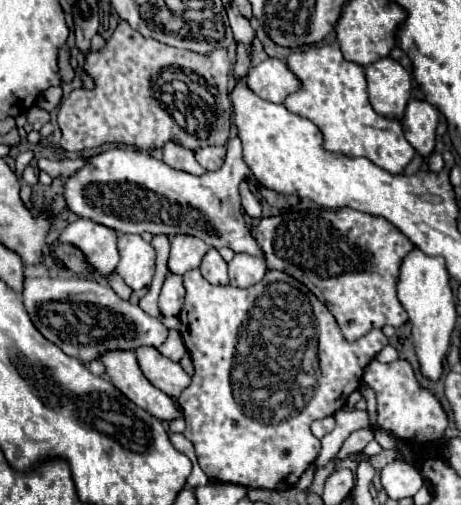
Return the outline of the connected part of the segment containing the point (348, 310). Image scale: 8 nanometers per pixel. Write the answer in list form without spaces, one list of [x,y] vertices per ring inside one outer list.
[[[348,207],[334,211],[288,209],[282,215],[260,219],[256,241],[264,251],[268,269],[284,271],[314,291],[336,317],[348,341],[374,327],[400,327],[408,321],[408,313],[396,297],[396,283],[402,259],[414,245],[386,219],[362,215]]]

